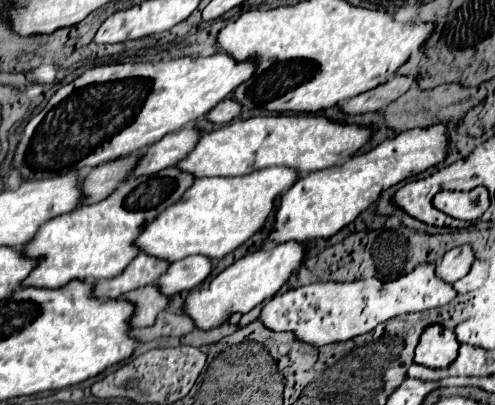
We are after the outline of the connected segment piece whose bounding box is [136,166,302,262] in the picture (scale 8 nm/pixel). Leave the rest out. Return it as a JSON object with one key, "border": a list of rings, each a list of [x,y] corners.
{"border":[[[290,166],[262,168],[236,178],[198,178],[180,202],[166,208],[136,240],[142,252],[170,262],[192,254],[204,254],[212,260],[222,260],[248,238],[262,230],[266,218],[276,206],[276,200],[296,184],[302,174]]]}

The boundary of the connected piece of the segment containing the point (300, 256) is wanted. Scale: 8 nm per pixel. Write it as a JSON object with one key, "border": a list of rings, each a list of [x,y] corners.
{"border":[[[282,242],[272,244],[268,248],[260,248],[256,252],[248,252],[244,258],[234,262],[230,268],[222,270],[212,282],[196,288],[188,294],[184,312],[194,318],[196,326],[202,330],[210,330],[222,322],[226,322],[234,312],[250,312],[262,300],[272,298],[282,284],[288,282],[292,272],[296,272],[306,258],[306,244],[302,242]]]}

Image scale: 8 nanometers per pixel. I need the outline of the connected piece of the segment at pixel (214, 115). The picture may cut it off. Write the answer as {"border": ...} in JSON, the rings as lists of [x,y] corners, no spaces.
{"border":[[[228,96],[226,100],[222,100],[222,102],[208,114],[208,118],[210,118],[212,122],[216,122],[216,124],[228,124],[228,122],[232,122],[234,118],[238,118],[240,112],[242,112],[240,102],[236,102],[232,96]]]}

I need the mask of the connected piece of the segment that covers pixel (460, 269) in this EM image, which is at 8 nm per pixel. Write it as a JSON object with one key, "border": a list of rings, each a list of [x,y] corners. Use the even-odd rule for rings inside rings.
{"border":[[[462,244],[462,246],[456,246],[456,248],[452,248],[444,254],[444,258],[438,266],[438,272],[440,272],[440,276],[444,276],[444,280],[456,282],[456,280],[460,280],[462,276],[468,274],[472,262],[474,262],[472,246]]]}

